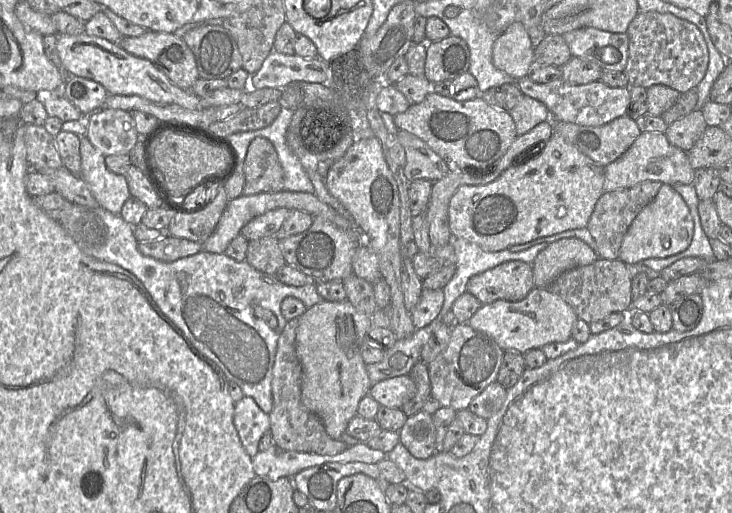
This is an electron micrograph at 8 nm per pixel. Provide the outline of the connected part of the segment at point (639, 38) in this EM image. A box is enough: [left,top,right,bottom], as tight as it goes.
[625,11,709,93]

